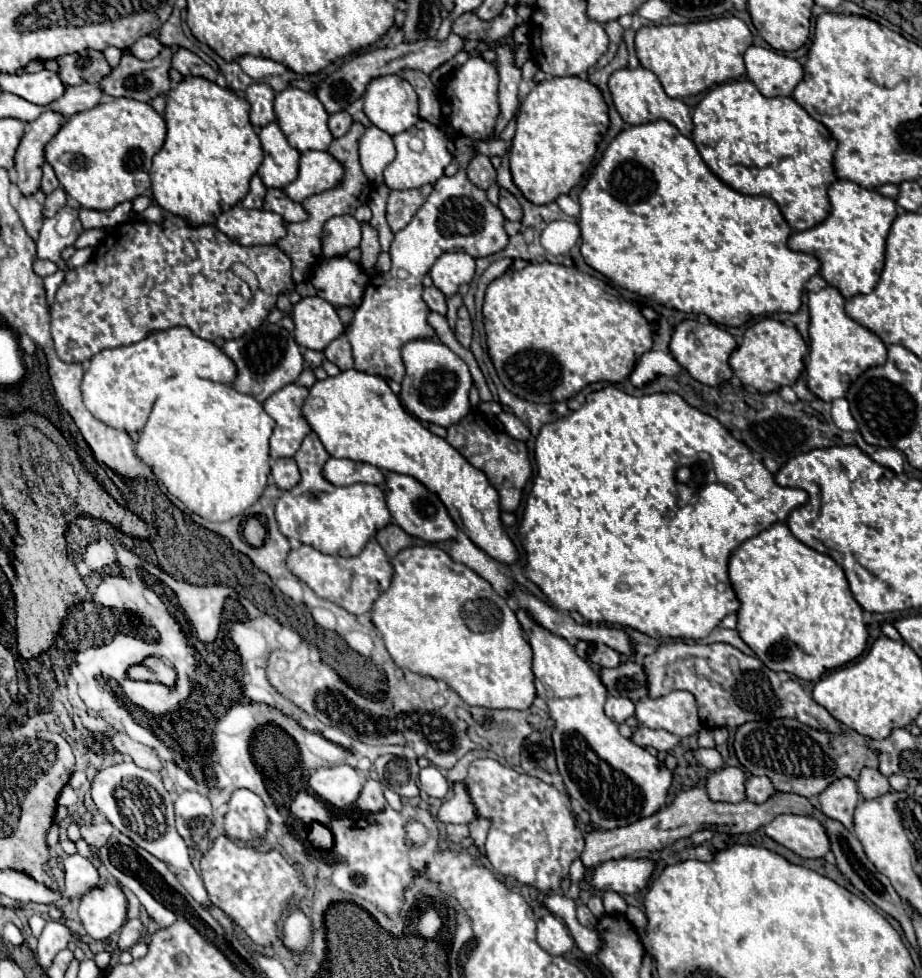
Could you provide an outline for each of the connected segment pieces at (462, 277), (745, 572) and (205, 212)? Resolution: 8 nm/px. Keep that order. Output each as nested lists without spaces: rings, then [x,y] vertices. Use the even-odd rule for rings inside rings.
[[[463,251],[443,253],[429,271],[435,287],[439,287],[445,297],[451,297],[459,291],[461,285],[467,285],[475,275],[475,259]]]
[[[775,523],[759,535],[743,541],[729,557],[729,581],[739,599],[737,631],[755,655],[773,671],[785,671],[805,681],[819,677],[835,667],[857,659],[867,645],[863,609],[853,599],[843,569],[823,553],[803,545],[791,535],[785,523]]]
[[[195,75],[183,77],[165,99],[167,139],[151,167],[155,201],[173,215],[211,225],[223,209],[247,195],[249,181],[263,161],[261,141],[249,121],[249,103],[235,91]]]

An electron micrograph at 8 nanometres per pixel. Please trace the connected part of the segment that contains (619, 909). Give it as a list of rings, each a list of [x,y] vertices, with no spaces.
[[[605,891],[603,893],[603,905],[605,905],[607,913],[625,913],[627,911],[627,903],[615,891]]]

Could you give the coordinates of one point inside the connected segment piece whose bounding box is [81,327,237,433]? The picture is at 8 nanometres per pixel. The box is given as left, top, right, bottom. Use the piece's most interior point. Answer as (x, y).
(119, 386)

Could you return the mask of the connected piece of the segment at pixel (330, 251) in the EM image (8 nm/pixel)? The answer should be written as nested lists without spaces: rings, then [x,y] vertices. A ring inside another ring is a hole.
[[[339,215],[327,221],[323,229],[323,253],[325,257],[347,255],[361,243],[361,225],[353,215]]]

